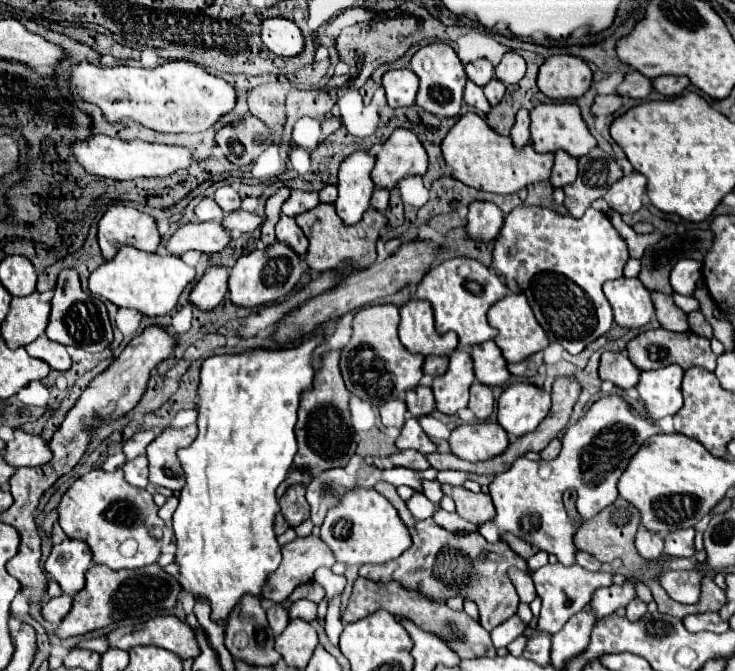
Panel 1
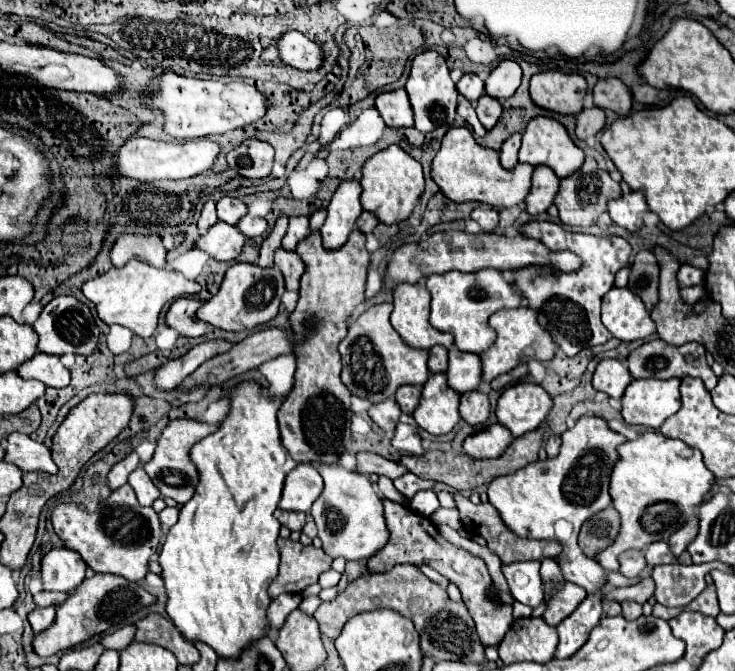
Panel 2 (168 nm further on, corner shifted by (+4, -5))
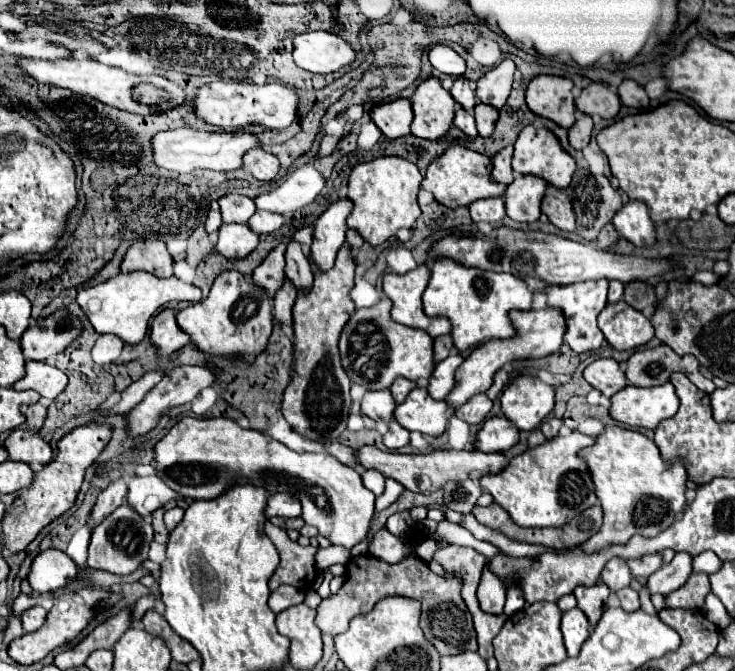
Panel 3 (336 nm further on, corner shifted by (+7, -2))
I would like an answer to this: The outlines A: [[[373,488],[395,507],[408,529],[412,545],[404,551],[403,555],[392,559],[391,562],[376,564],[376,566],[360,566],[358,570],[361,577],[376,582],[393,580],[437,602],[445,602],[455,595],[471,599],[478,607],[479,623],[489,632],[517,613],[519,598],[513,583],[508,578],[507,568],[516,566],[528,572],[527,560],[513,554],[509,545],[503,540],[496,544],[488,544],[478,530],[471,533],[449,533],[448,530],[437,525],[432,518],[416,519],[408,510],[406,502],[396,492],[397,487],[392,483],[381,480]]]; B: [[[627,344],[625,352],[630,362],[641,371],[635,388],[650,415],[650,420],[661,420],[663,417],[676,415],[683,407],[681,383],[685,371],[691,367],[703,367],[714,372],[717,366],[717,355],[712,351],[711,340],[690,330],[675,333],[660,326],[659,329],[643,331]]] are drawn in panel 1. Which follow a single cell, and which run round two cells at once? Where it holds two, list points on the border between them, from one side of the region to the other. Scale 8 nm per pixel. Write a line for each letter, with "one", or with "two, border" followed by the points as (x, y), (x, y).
A: one
B: two, border (641, 371), (675, 363), (684, 371)

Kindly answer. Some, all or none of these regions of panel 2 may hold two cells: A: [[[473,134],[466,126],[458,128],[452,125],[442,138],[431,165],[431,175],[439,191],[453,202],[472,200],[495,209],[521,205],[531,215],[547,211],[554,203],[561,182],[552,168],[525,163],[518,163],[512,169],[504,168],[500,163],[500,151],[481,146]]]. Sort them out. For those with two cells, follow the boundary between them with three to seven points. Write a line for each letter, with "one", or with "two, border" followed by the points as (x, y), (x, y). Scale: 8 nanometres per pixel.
A: two, border (535, 167), (531, 176), (531, 187), (523, 199), (523, 206)

